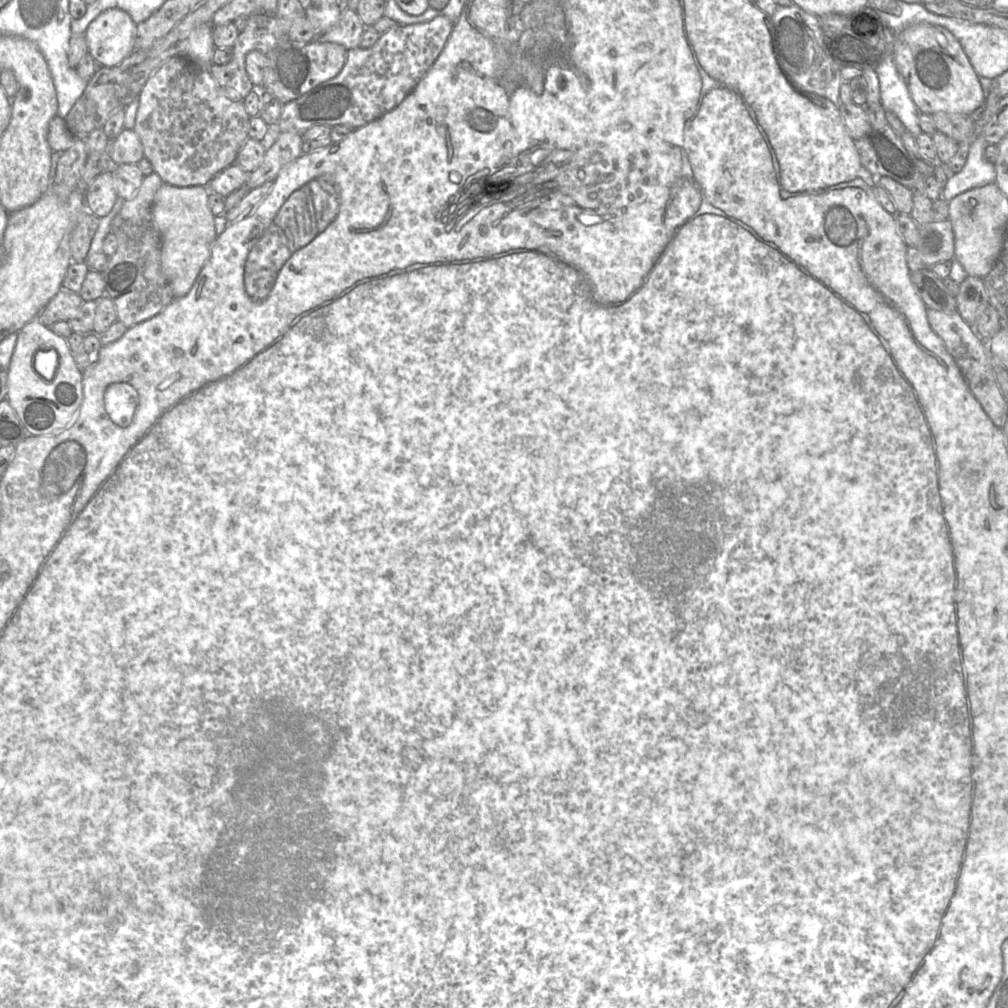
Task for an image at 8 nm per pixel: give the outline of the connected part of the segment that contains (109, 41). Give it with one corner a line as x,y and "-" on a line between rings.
118,8
100,13
87,27
88,52
99,66
120,64
135,50
137,24

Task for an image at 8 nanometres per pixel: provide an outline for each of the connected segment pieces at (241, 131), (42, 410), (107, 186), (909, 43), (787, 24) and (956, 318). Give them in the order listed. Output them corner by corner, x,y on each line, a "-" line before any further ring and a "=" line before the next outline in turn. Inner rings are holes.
176,56
164,62
141,90
133,131
143,146
144,157
150,161
163,183
178,187
207,187
216,174
235,162
239,149
249,138
250,118
243,101
231,100
209,70
199,69
=
33,319
18,332
8,373
7,399
16,411
28,435
48,435
66,429
83,401
83,371
76,364
67,339
55,334
38,319
-
55,350
58,368
51,380
44,380
35,369
38,351
=
108,171
96,176
85,196
89,208
98,218
106,216
118,197
114,189
112,173
=
918,23
904,29
894,46
897,70
906,81
918,109
927,114
936,112
972,114
986,100
979,76
958,39
946,28
929,23
=
777,6
771,16
774,28
776,52
789,79
795,88
826,98
838,107
840,87
843,82
841,67
826,49
819,17
806,12
799,6
=
926,309
926,316
931,329
942,340
968,388
985,414
996,427
1002,429
1006,416
1006,400
999,388
991,364
988,341
981,339
974,330
974,327
966,323
957,311
942,312

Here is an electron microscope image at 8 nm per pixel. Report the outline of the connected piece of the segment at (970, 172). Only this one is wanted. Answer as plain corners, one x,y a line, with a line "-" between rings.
980,134
972,143
964,168
949,178
942,200
950,201
959,194
987,184
996,183
996,168
985,156
989,143

